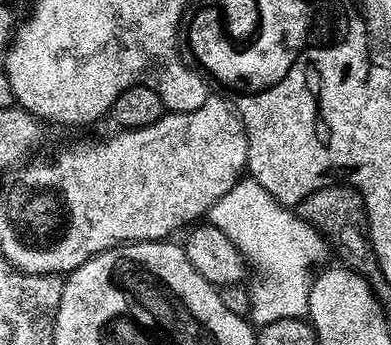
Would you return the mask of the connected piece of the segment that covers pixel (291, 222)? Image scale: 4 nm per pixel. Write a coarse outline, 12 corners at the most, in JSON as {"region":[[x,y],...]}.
{"region":[[240,179],[209,214],[259,274],[252,326],[307,317],[322,233]]}

